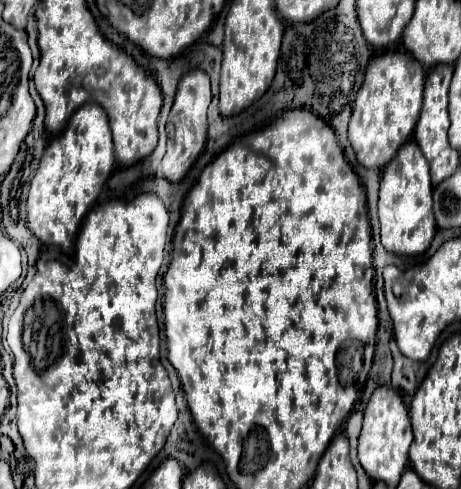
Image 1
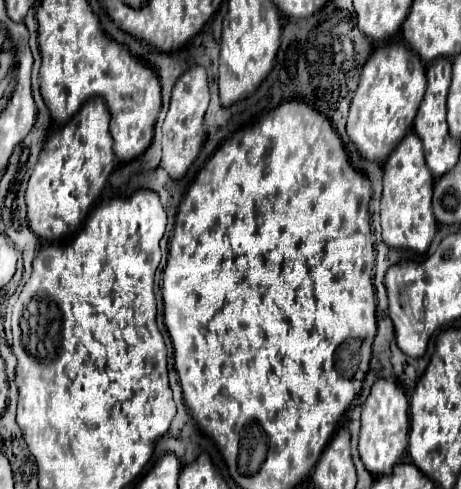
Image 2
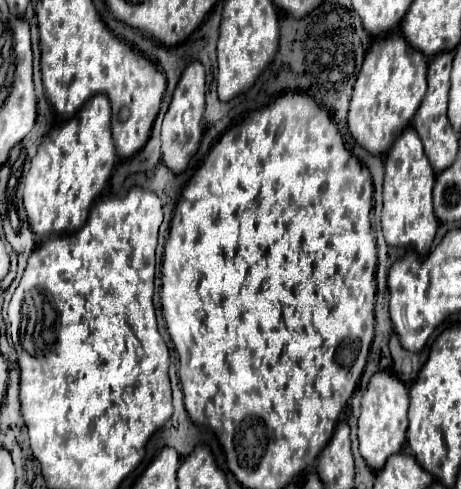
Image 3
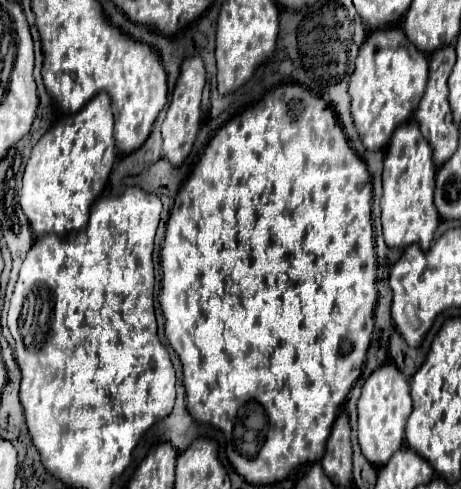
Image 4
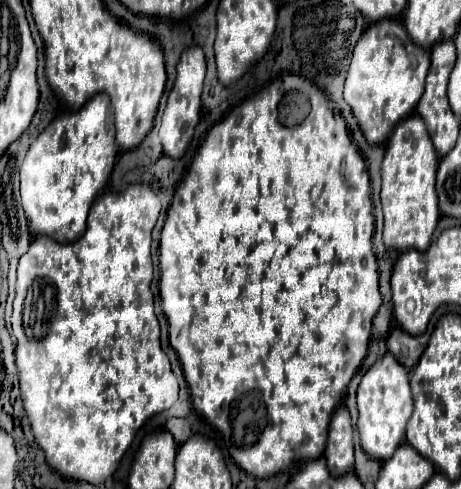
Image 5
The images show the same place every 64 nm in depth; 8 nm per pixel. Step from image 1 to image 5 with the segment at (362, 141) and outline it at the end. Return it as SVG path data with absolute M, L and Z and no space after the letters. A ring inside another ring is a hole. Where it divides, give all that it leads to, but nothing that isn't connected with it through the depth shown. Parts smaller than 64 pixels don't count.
M394 20L372 24L354 48L352 64L344 84L344 98L352 106L358 126L370 146L386 144L396 124L414 114L424 92L424 80L430 68L430 56L424 48L412 44L404 26Z

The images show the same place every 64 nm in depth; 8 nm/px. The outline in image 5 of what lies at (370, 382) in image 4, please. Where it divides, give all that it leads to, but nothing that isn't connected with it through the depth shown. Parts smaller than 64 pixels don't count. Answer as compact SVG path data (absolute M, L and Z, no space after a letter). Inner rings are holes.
M388 352L362 378L358 386L358 432L362 450L380 462L388 460L392 452L404 442L406 422L412 414L412 394L408 370Z

